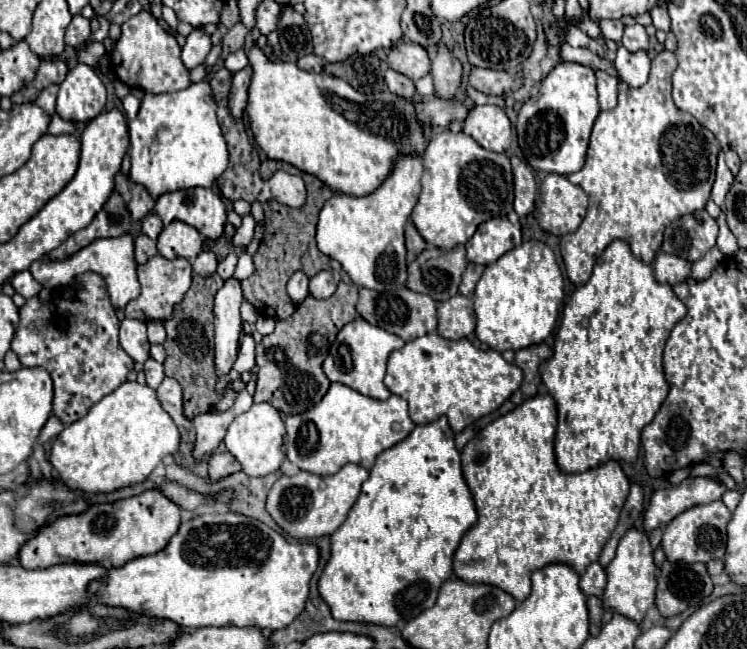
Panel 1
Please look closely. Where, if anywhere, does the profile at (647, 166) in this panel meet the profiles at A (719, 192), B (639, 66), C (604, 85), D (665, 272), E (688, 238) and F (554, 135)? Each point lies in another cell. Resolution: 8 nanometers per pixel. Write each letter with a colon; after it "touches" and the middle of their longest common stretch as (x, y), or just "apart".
A: touches (715, 173)
B: touches (644, 83)
C: touches (617, 100)
D: touches (655, 256)
E: touches (674, 221)
F: touches (588, 146)

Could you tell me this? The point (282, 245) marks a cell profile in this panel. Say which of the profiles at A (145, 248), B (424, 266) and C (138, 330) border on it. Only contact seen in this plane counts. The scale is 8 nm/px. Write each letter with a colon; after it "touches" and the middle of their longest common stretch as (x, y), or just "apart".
A: apart
B: apart
C: apart

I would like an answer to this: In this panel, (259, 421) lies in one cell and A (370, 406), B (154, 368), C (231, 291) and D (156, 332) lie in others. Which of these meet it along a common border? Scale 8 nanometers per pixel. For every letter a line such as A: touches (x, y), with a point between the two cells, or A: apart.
A: touches (285, 441)
B: apart
C: apart
D: apart

